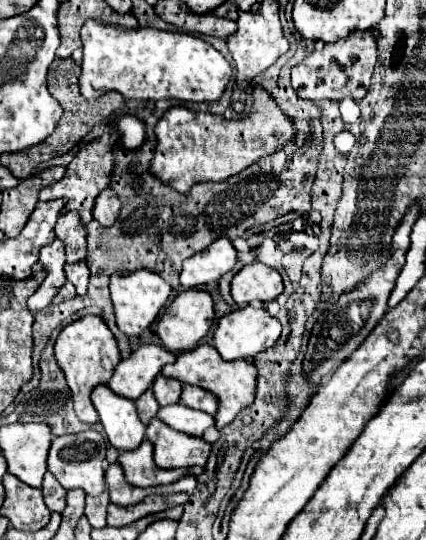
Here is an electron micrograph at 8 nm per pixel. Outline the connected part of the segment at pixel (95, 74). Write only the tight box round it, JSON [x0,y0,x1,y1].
[79,19,231,101]

